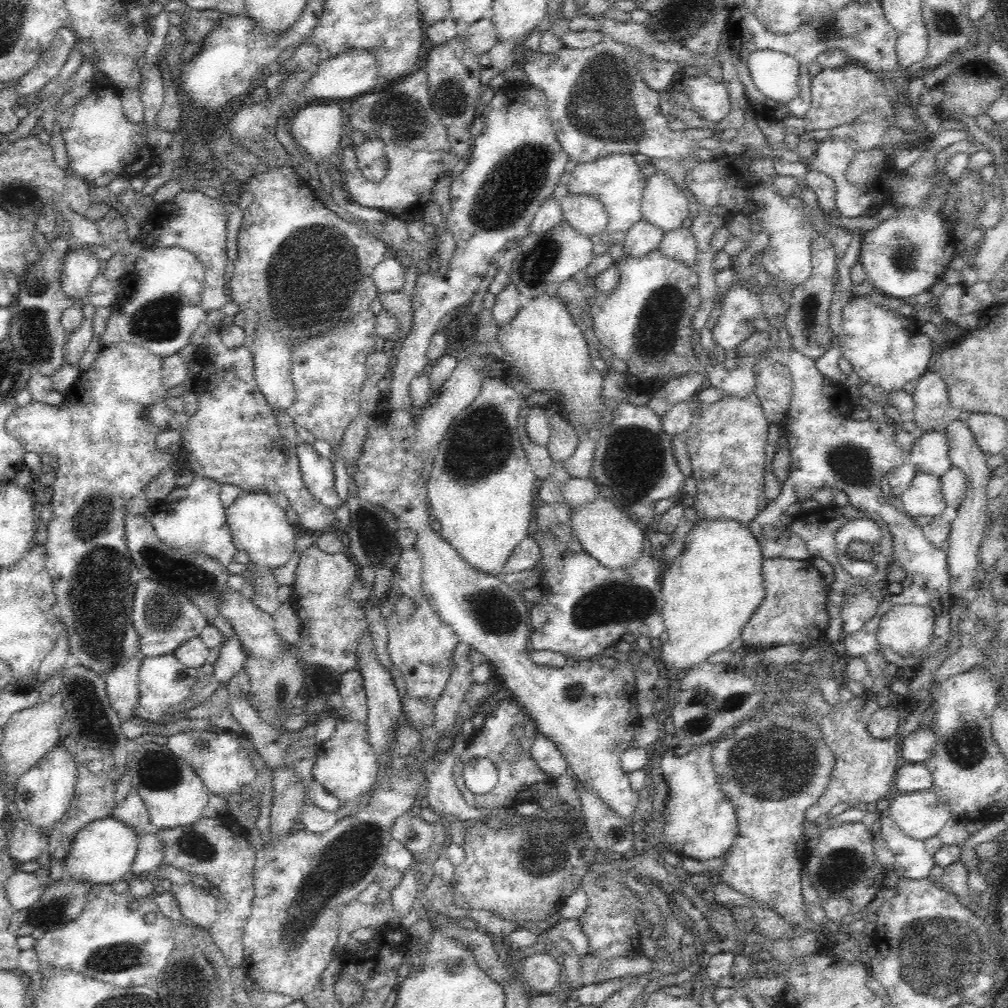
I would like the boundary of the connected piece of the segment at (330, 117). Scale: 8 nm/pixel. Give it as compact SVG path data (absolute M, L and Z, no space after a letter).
M338 104L309 105L300 111L294 111L290 117L289 128L297 146L304 148L316 164L330 160L338 151L346 121L342 108Z

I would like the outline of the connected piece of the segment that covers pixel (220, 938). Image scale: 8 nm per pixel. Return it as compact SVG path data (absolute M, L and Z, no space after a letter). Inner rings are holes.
M200 817L191 825L158 829L156 834L163 842L162 867L176 866L190 874L204 875L212 887L218 889L217 917L209 933L224 955L228 966L240 967L244 958L244 926L250 918L254 900L254 868L256 847L242 836L240 830L228 828L229 817Z

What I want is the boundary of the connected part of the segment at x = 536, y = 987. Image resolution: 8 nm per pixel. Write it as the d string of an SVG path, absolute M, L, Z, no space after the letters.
M546 950L540 954L530 954L530 958L522 963L520 976L525 980L528 990L547 993L560 984L561 968L553 952Z

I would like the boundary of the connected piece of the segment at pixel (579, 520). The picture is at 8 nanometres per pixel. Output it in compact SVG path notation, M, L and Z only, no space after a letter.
M603 495L571 509L571 526L583 551L596 558L605 568L628 568L644 552L645 535L641 527Z

